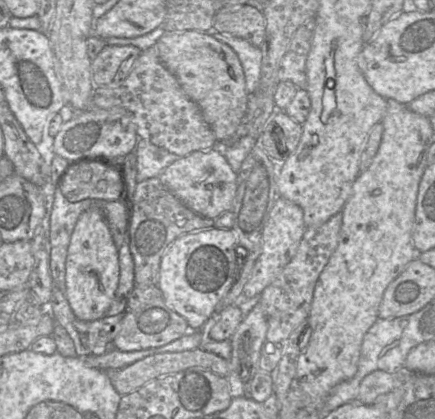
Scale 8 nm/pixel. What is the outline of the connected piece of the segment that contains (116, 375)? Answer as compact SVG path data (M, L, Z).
M195 348L190 351L149 356L125 368L109 370L107 375L115 390L124 396L157 378L194 367L209 370L222 377L229 373L228 360Z

